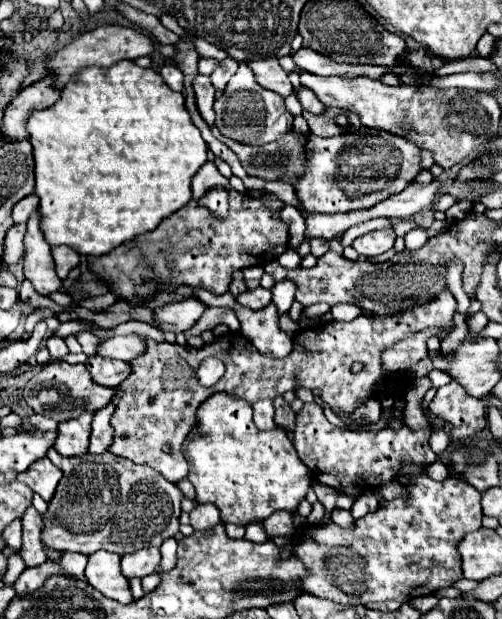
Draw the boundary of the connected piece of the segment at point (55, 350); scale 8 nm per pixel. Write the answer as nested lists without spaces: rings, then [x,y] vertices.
[[[52,334],[52,336],[48,338],[46,346],[48,346],[50,356],[52,356],[54,360],[60,360],[60,358],[64,358],[64,356],[68,354],[68,346],[66,346],[64,338],[60,338],[60,336],[56,336],[56,334]]]

